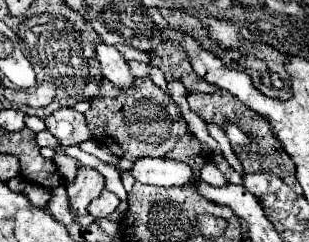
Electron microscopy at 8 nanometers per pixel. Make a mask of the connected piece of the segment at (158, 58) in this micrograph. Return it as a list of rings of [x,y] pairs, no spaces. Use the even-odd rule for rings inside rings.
[[[163,41],[159,47],[147,51],[151,65],[159,67],[167,81],[181,81],[187,91],[203,91],[203,93],[215,93],[219,91],[217,85],[211,85],[205,77],[199,77],[193,73],[191,61],[187,59],[185,49],[179,43]]]

